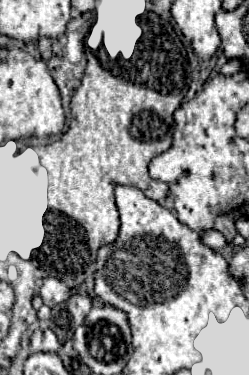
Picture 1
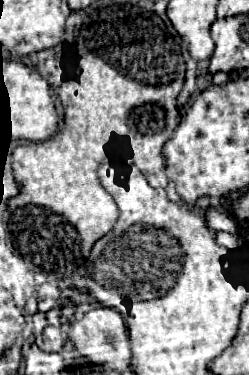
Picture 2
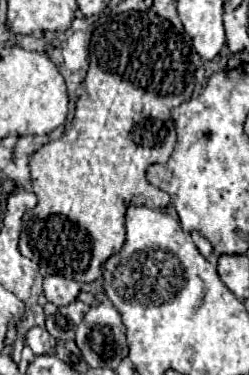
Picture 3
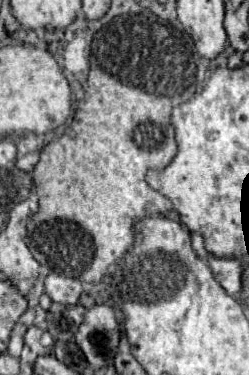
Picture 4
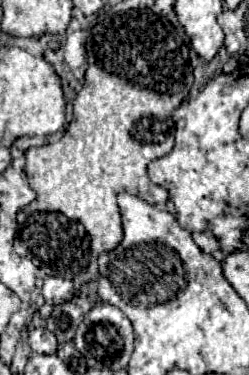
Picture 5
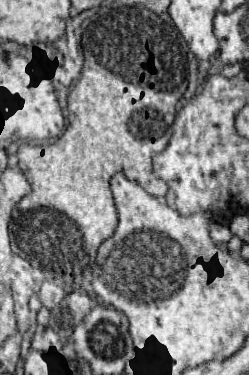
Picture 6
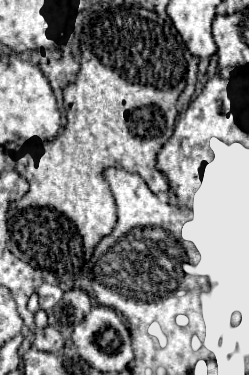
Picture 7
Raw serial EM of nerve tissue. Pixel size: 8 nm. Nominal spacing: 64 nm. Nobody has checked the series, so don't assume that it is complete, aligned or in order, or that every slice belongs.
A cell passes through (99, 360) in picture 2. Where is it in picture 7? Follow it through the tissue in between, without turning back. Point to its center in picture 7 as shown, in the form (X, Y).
(101, 339)

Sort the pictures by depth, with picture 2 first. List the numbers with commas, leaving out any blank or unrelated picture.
2, 7, 6, 1, 5, 3, 4

